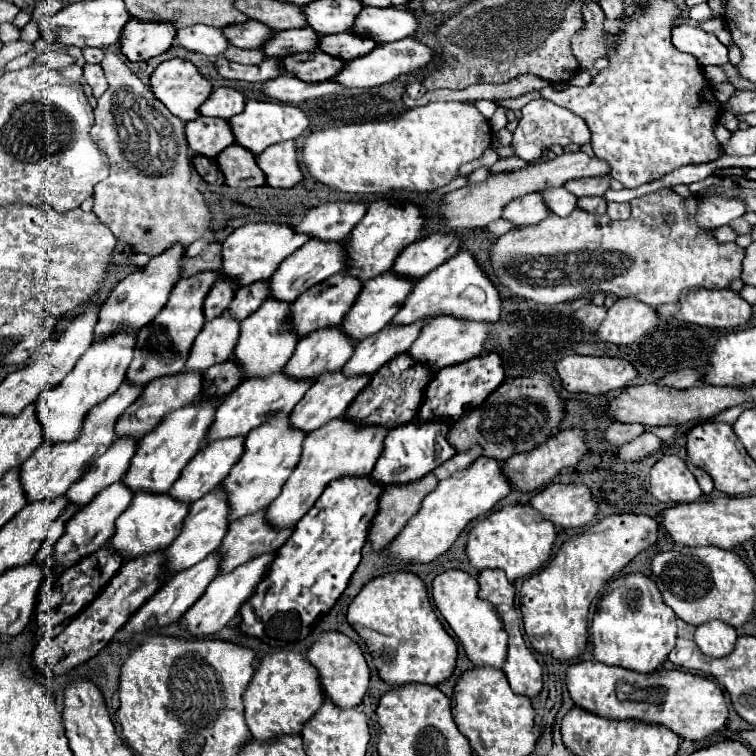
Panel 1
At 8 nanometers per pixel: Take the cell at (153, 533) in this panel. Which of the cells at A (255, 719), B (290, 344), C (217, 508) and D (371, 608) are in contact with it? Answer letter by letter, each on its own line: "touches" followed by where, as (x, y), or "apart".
A: apart
B: apart
C: touches (181, 528)
D: apart

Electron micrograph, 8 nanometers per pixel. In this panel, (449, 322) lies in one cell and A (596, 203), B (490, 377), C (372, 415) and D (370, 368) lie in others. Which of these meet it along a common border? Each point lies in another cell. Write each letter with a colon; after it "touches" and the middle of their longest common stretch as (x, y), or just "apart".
A: apart
B: touches (458, 362)
C: touches (421, 362)
D: touches (419, 334)

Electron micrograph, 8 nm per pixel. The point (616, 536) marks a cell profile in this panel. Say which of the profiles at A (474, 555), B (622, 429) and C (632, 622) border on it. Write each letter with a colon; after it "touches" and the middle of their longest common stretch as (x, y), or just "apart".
A: touches (539, 569)
B: apart
C: touches (606, 582)

